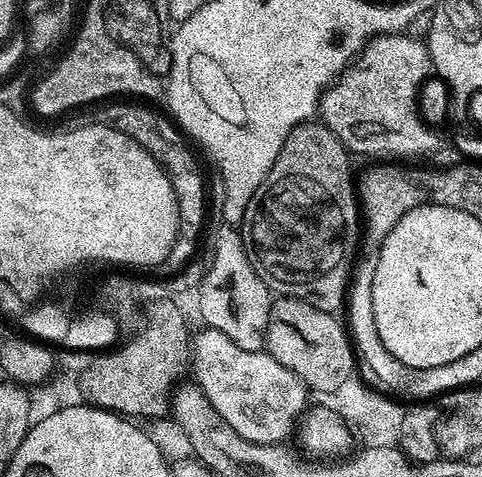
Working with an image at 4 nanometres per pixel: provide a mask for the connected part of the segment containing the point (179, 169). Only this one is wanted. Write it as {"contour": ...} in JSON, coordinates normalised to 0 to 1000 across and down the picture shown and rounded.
{"contour":[[[230,214],[214,226],[201,243],[203,258],[226,264],[234,273],[251,273],[251,281],[259,281],[268,289],[276,289],[276,298],[284,298],[284,306],[297,306],[307,323],[322,321],[330,335],[344,344],[346,358],[355,365],[355,377],[361,377],[363,394],[369,396],[371,434],[378,447],[378,493],[367,497],[359,507],[359,516],[351,524],[353,545],[328,558],[326,570],[332,581],[349,583],[378,568],[382,560],[407,532],[405,509],[413,512],[417,497],[407,488],[407,472],[413,470],[415,453],[419,453],[419,405],[415,400],[413,371],[405,367],[405,350],[396,344],[394,327],[380,319],[363,304],[346,302],[338,287],[322,277],[320,252],[307,241],[303,222],[297,214]]]}

